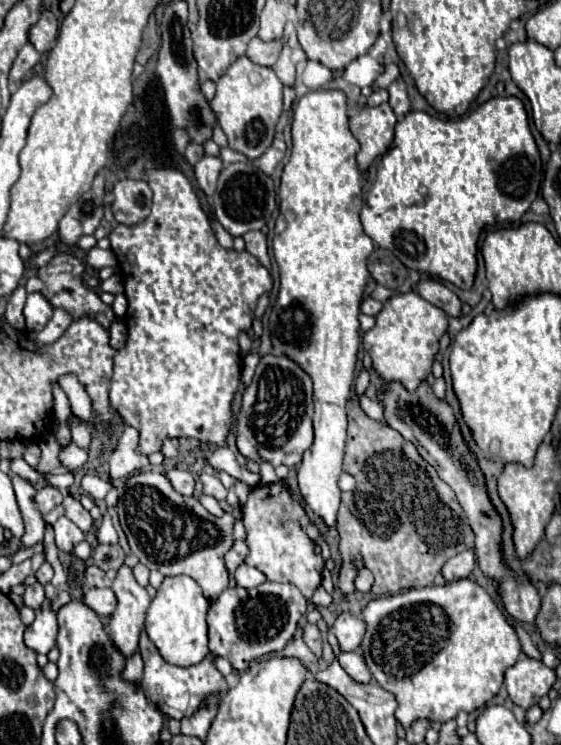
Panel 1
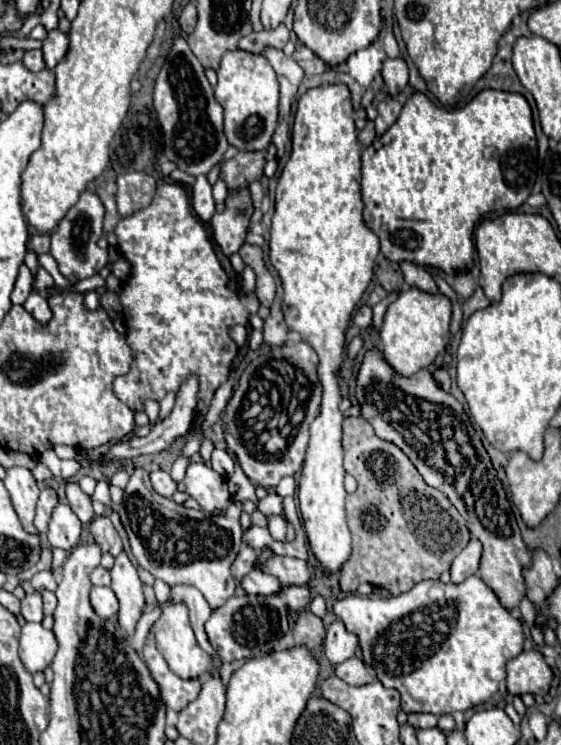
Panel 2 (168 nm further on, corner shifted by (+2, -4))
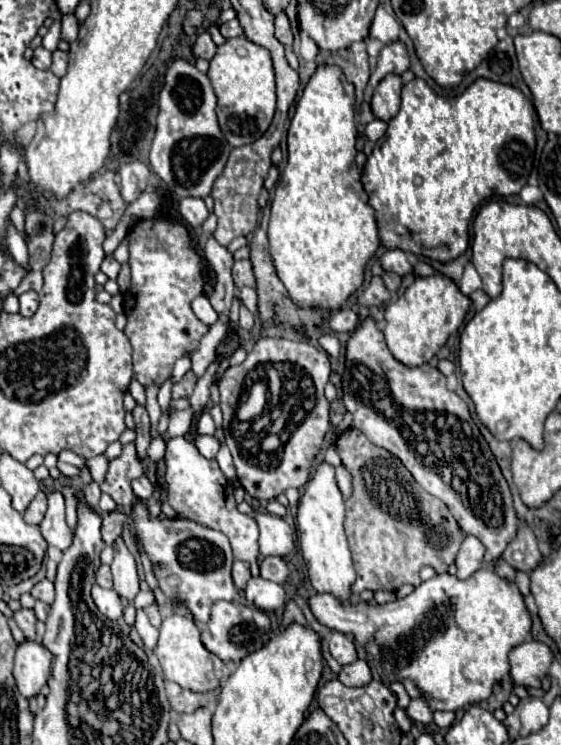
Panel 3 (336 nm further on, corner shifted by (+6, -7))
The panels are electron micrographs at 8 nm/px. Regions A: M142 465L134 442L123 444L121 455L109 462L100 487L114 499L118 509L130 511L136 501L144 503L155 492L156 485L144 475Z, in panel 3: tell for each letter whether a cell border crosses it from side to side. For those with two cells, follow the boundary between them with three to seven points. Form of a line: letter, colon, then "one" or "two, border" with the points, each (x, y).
A: two, border (143, 474), (130, 483), (136, 500)

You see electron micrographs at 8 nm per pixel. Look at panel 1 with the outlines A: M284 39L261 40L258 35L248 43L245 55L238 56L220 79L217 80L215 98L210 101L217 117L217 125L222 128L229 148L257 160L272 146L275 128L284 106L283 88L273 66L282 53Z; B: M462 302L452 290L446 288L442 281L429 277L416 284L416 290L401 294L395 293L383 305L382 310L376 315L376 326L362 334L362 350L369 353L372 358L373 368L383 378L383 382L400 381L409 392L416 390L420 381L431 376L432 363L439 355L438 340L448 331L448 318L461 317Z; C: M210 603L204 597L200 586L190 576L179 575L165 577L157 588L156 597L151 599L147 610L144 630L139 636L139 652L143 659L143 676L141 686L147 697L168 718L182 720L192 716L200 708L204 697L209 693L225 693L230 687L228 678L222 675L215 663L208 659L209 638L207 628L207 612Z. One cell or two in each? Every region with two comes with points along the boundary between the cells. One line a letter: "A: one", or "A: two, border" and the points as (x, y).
A: two, border (245, 55), (255, 63), (272, 67)
B: two, border (414, 291), (417, 291), (425, 299), (440, 307), (449, 316)
C: two, border (145, 630), (146, 635), (157, 651), (170, 663), (181, 666), (193, 665), (207, 657)

